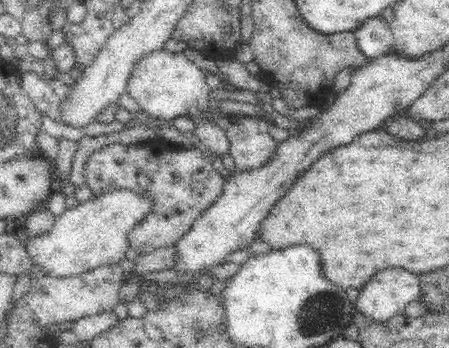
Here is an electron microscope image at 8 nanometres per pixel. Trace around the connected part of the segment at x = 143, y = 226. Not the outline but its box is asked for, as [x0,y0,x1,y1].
[83,142,225,252]

